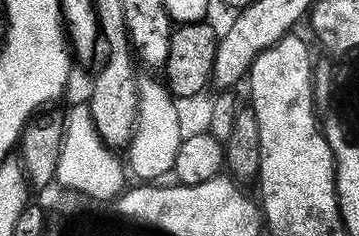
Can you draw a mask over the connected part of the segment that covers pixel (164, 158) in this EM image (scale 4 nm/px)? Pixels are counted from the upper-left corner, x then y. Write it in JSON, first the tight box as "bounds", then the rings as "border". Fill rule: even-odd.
{"bounds":[128,78,184,180],"border":[[[142,78],[138,83],[138,119],[134,121],[134,135],[130,137],[128,170],[138,180],[162,180],[174,169],[176,152],[184,141],[182,122],[178,119],[179,103],[169,89],[154,78]],[[178,105],[178,106],[177,106]],[[134,173],[134,174],[133,174]]]}

